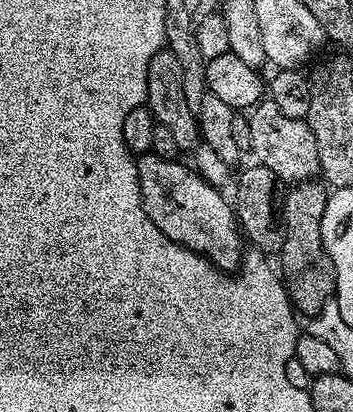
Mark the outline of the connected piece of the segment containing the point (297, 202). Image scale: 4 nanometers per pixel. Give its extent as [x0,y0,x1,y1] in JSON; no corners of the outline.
[278,179,336,315]

